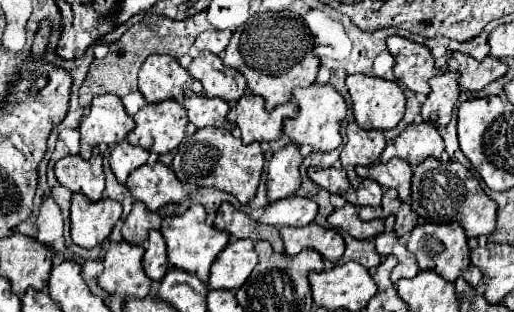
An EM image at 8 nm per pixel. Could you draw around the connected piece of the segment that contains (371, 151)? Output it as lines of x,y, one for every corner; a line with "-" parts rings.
356,122
348,124
346,136
348,136
348,142
344,144
344,148
340,152
340,162
348,174
350,184
360,186
362,178
356,176
354,166
356,164
362,164
362,166
376,164
386,146
386,140
380,130
364,130

